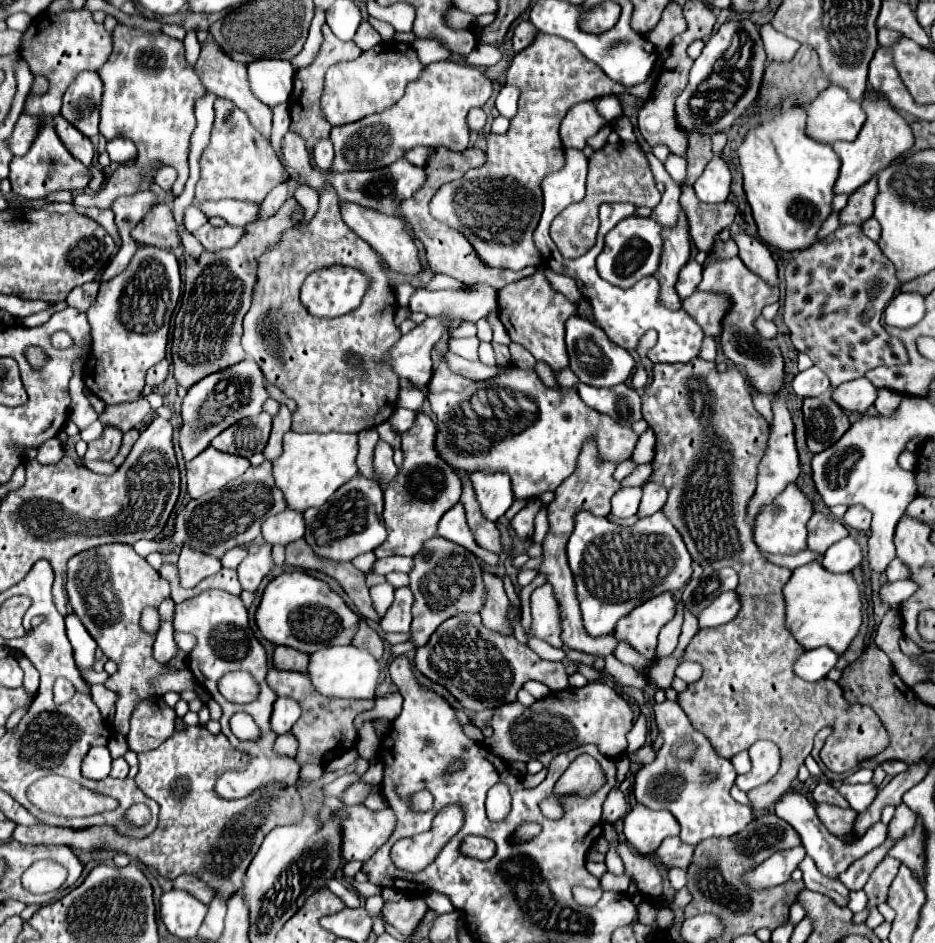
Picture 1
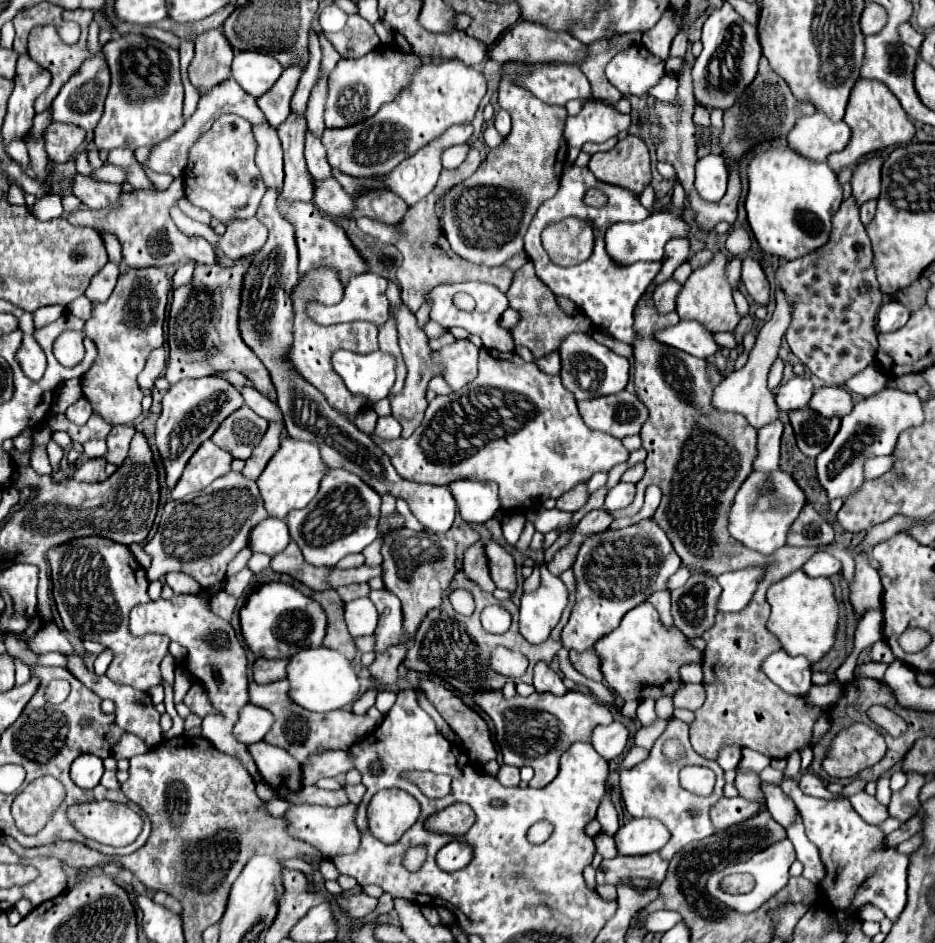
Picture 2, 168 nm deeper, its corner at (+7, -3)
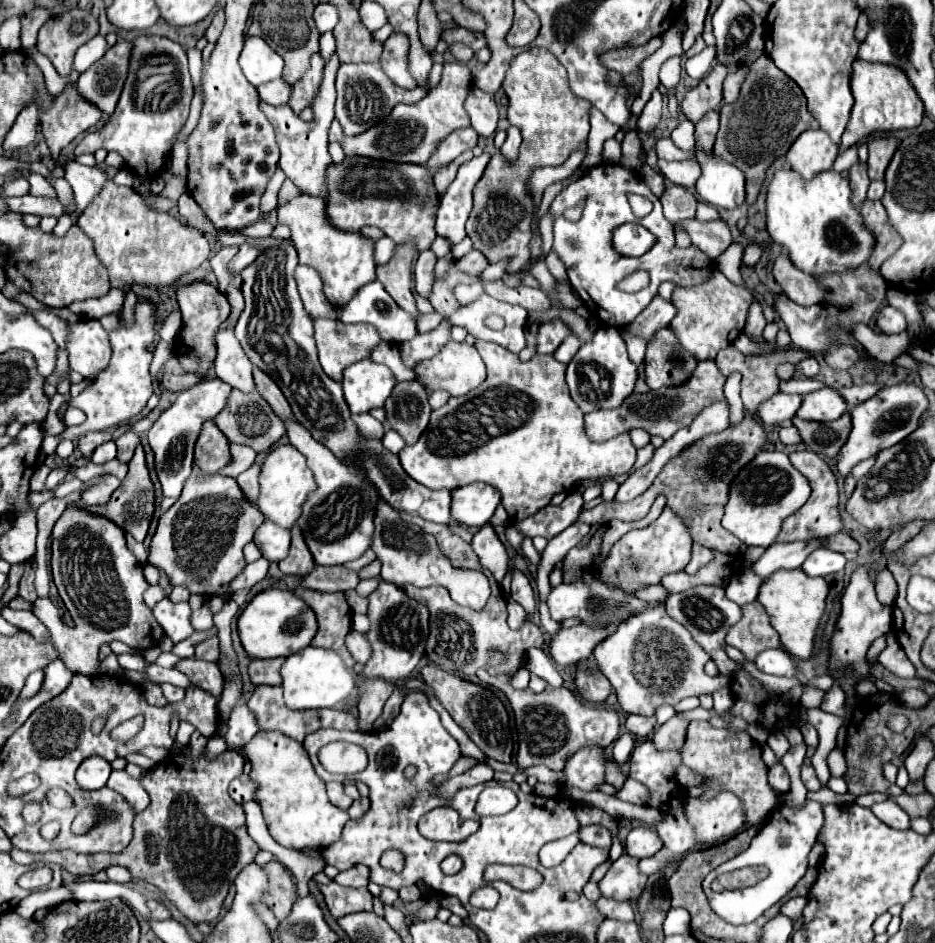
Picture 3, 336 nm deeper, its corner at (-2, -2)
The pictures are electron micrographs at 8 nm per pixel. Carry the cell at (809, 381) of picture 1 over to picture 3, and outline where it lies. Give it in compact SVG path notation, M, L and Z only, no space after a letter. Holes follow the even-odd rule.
M777 392L773 394L769 400L761 402L759 408L757 408L757 418L761 420L763 426L777 426L781 424L783 420L789 420L795 416L797 408L801 406L801 396L799 394L783 394L783 392Z

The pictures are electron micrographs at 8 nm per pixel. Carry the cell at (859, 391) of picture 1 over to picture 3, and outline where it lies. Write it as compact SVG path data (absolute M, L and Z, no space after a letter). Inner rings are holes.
M823 388L803 396L803 402L797 410L797 418L813 420L813 422L831 422L837 420L847 410L845 400L835 390Z

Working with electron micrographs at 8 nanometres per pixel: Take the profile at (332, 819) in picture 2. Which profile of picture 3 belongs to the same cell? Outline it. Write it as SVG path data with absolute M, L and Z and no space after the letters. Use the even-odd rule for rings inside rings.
M269 730L257 732L243 750L251 760L249 778L257 784L253 800L261 806L269 832L281 846L325 850L341 838L349 814L329 802L325 782L313 772L313 764L301 742L281 736L277 730Z

